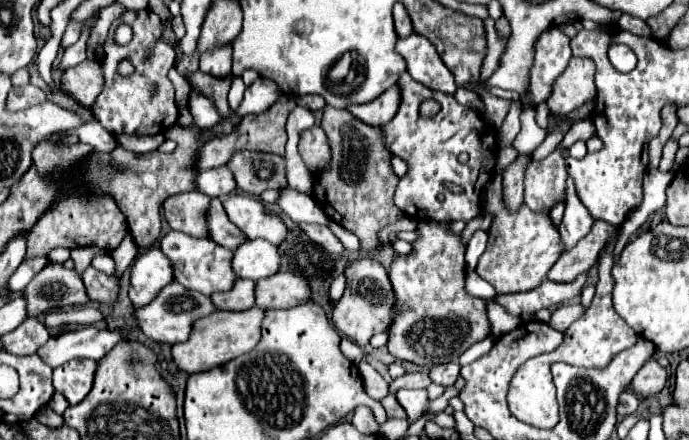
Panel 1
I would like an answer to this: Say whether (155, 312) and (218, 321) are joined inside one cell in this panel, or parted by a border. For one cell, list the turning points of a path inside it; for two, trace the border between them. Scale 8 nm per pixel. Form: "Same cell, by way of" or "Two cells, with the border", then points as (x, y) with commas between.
Two cells, with the border (173, 345), (186, 342), (193, 331), (195, 322), (199, 318), (213, 314), (218, 309)

